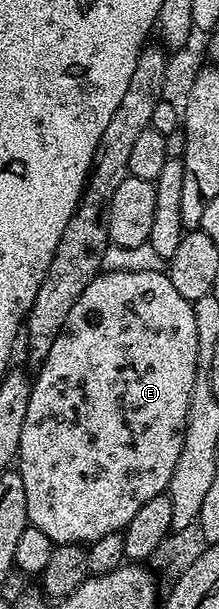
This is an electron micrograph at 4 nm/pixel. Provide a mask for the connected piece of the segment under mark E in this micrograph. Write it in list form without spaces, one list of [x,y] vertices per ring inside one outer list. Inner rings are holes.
[[[138,270],[137,272],[106,272],[95,276],[82,290],[70,318],[66,318],[64,329],[54,338],[50,354],[46,354],[44,363],[39,365],[37,376],[32,380],[32,393],[26,406],[26,422],[22,422],[22,438],[18,453],[18,471],[22,486],[26,486],[26,510],[28,523],[42,530],[53,545],[79,544],[87,546],[106,534],[123,533],[124,527],[150,502],[150,498],[167,493],[170,474],[178,466],[178,454],[182,454],[182,442],[186,434],[186,422],[190,410],[190,394],[196,381],[198,366],[198,326],[194,326],[193,301],[182,298],[174,282],[170,282],[167,271]]]

